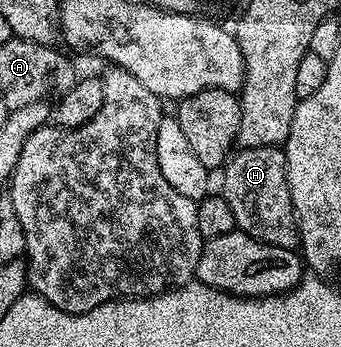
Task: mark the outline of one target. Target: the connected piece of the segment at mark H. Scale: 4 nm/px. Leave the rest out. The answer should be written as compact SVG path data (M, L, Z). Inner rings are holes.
M280 146L241 147L224 164L224 171L220 190L227 205L231 205L231 213L235 213L237 230L258 239L260 243L282 247L288 251L294 250L298 246L299 236L297 218L293 212L291 193L287 185L284 150Z

